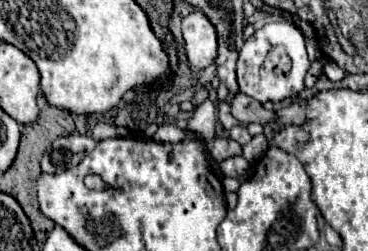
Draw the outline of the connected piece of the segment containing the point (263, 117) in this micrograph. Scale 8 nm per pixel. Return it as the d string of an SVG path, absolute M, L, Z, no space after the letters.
M237 94L231 100L231 112L233 116L241 122L241 124L251 124L251 122L259 122L259 124L267 124L271 120L277 118L275 112L265 110L257 100L245 96L245 94Z

